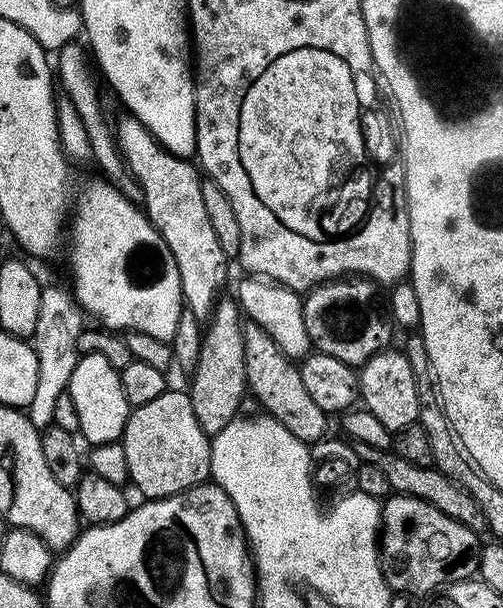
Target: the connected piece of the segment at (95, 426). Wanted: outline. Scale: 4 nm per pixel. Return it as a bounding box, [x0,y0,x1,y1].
[66,355,130,444]

